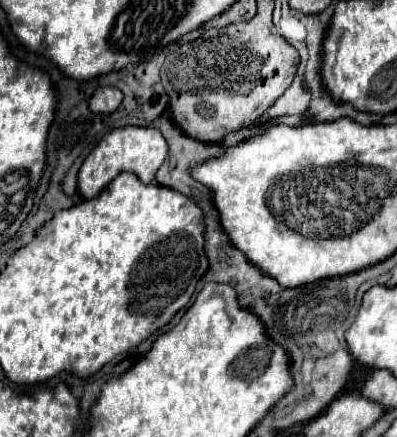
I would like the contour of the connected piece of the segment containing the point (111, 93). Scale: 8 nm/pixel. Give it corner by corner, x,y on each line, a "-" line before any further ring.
99,87
91,101
89,101
89,109
93,113
113,113
123,101
123,93
115,87

